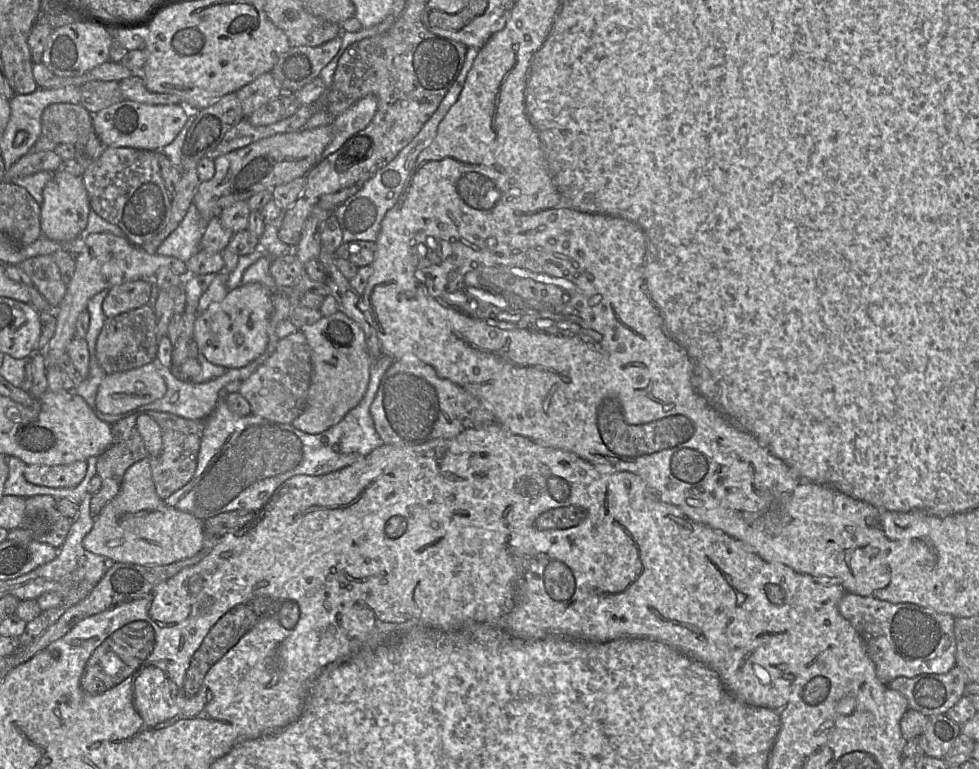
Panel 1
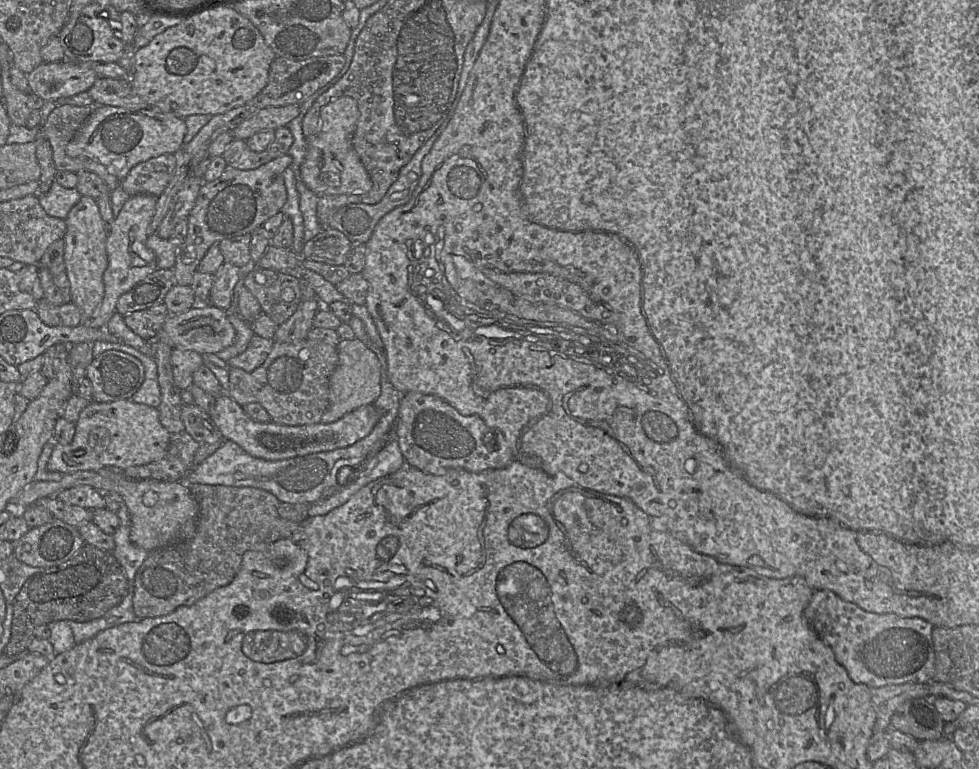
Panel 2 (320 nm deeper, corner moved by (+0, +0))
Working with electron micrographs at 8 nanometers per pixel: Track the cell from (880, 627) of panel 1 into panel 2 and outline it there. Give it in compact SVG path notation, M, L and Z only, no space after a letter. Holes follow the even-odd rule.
M827 589L814 591L805 615L819 638L831 647L837 662L857 684L877 688L905 683L924 684L934 678L934 625L921 617L866 611Z

